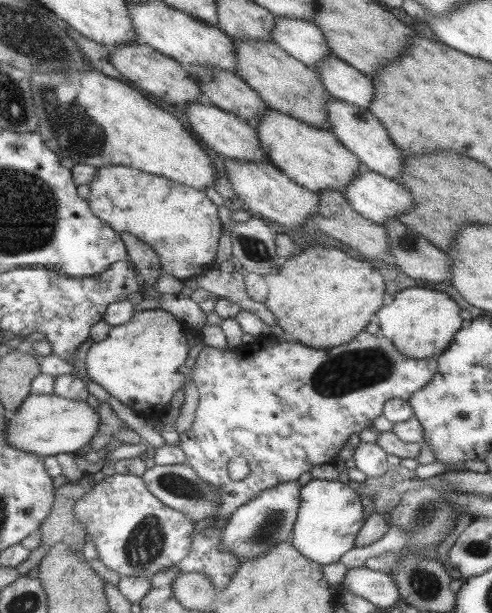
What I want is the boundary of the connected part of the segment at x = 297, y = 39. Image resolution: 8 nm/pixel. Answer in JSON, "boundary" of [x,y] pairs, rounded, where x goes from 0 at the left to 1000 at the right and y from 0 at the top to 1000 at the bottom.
{"boundary":[[[561,29],[551,60],[579,86],[636,113],[657,93],[677,90],[636,34]]]}

